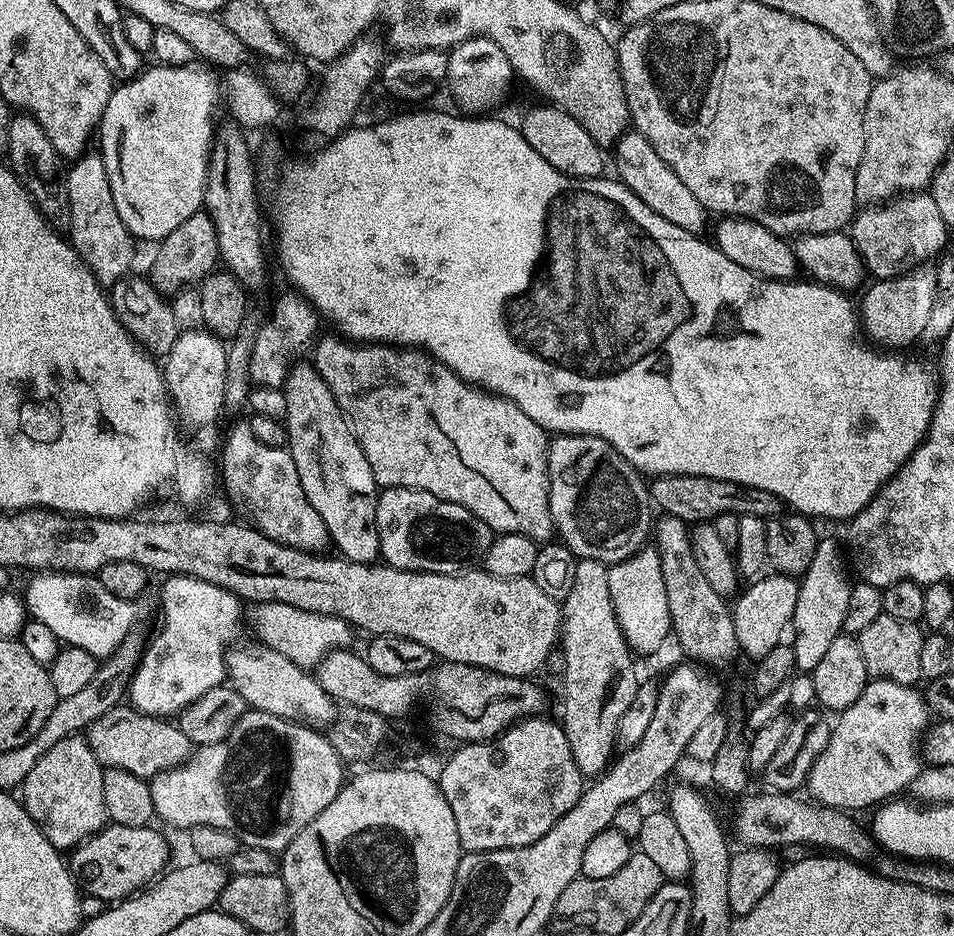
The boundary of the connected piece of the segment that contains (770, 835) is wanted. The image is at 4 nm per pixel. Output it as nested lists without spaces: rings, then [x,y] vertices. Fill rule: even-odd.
[[[764,790],[761,796],[745,795],[732,816],[732,828],[749,848],[777,850],[783,844],[809,844],[812,850],[827,850],[832,854],[857,862],[872,862],[878,845],[867,827],[860,828],[847,811],[826,808],[823,804],[799,800],[799,795]]]

